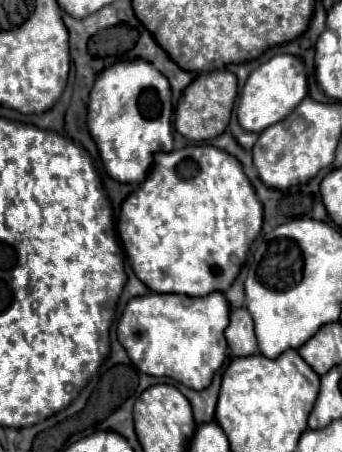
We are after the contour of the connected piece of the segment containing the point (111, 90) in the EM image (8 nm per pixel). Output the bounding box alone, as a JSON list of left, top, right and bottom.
[88,60,172,184]

